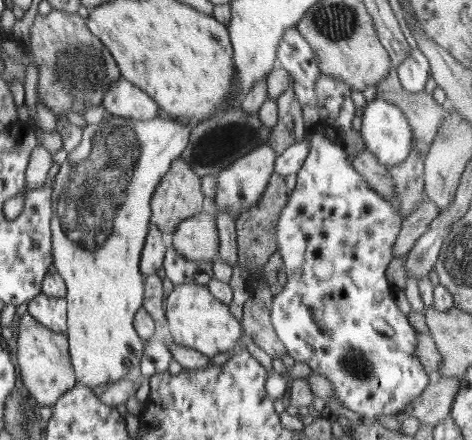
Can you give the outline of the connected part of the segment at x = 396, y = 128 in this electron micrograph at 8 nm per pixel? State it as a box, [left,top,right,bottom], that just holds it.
[361,98,414,167]

